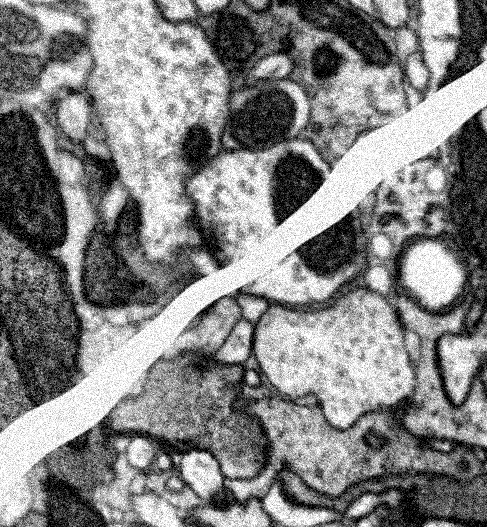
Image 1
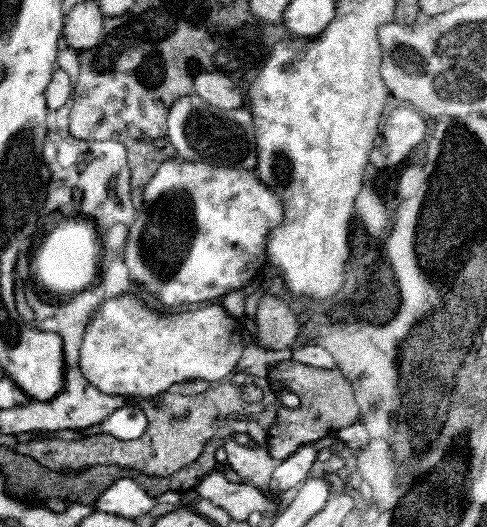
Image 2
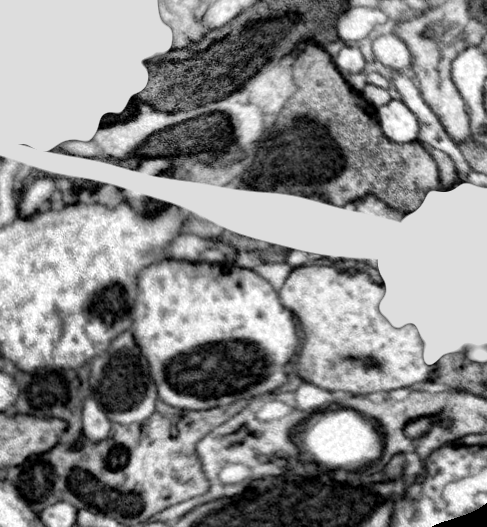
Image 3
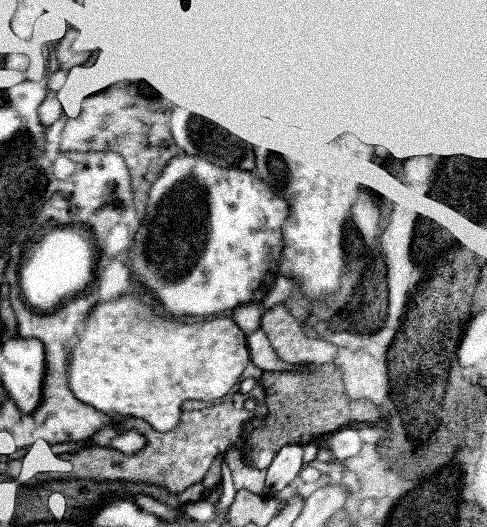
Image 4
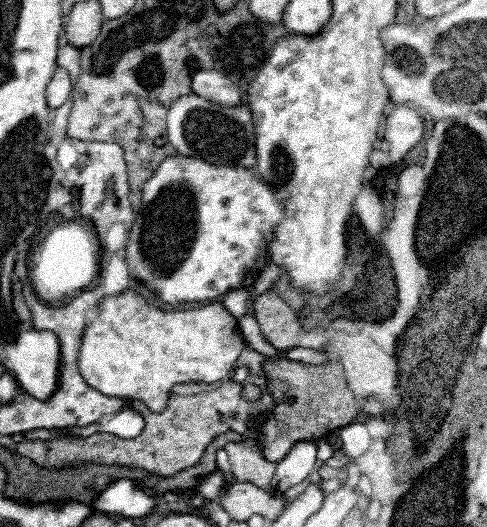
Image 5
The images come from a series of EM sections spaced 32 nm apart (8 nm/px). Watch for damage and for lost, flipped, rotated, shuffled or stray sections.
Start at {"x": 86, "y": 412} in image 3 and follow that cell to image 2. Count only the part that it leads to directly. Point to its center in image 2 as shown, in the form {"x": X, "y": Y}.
{"x": 216, "y": 87}

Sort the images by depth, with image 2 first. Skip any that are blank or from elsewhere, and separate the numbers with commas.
2, 5, 4, 1, 3

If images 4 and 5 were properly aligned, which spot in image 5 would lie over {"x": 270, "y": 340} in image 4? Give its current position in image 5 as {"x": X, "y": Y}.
{"x": 261, "y": 324}

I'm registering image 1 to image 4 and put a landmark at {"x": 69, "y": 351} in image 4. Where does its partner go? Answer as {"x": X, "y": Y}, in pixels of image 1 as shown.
{"x": 410, "y": 345}

